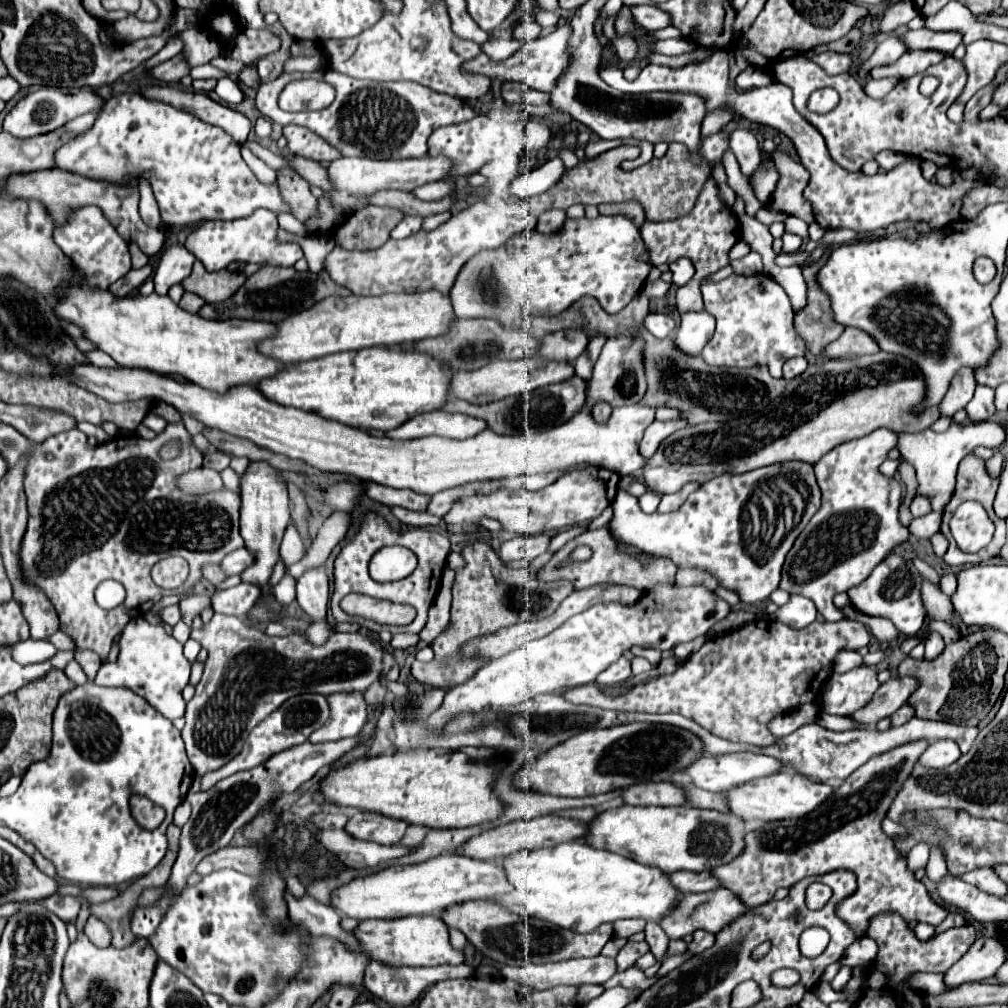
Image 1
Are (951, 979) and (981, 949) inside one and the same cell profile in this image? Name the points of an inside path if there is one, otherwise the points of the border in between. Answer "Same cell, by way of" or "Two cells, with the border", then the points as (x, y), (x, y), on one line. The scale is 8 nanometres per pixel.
Same cell, by way of (969, 968)

